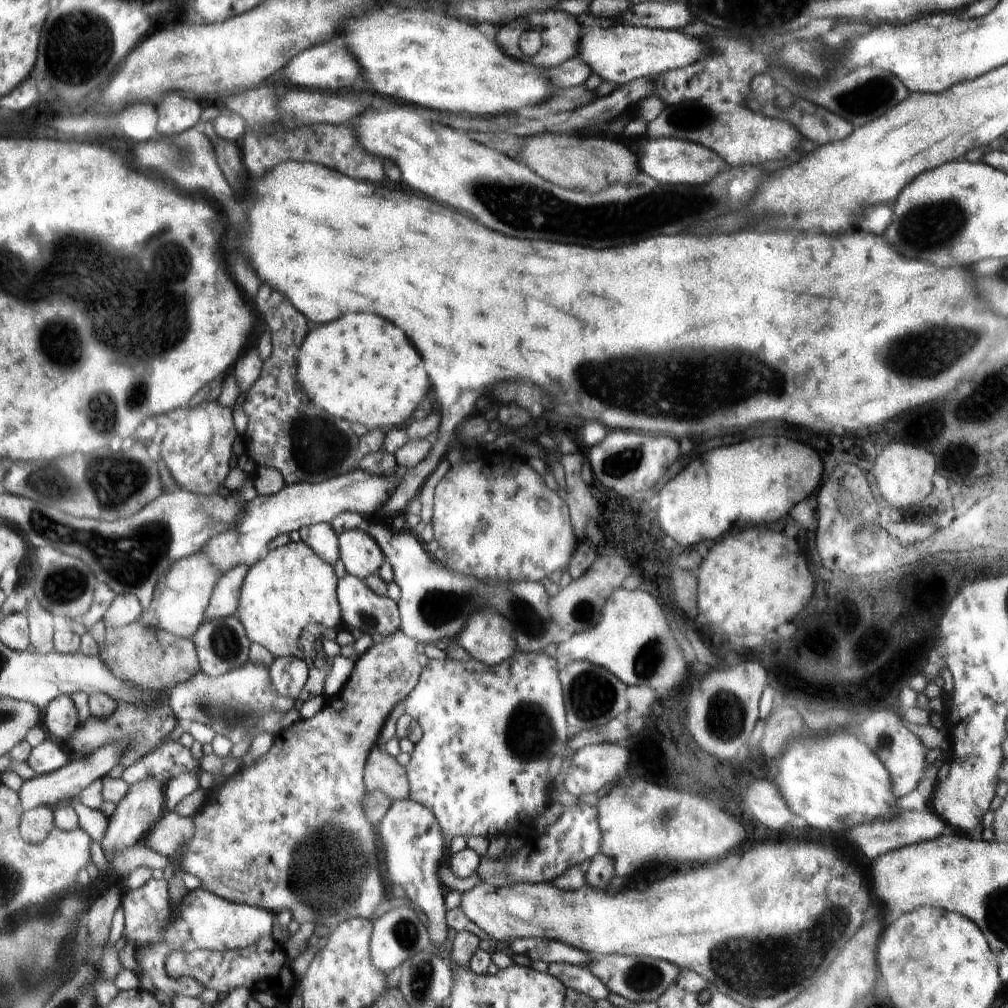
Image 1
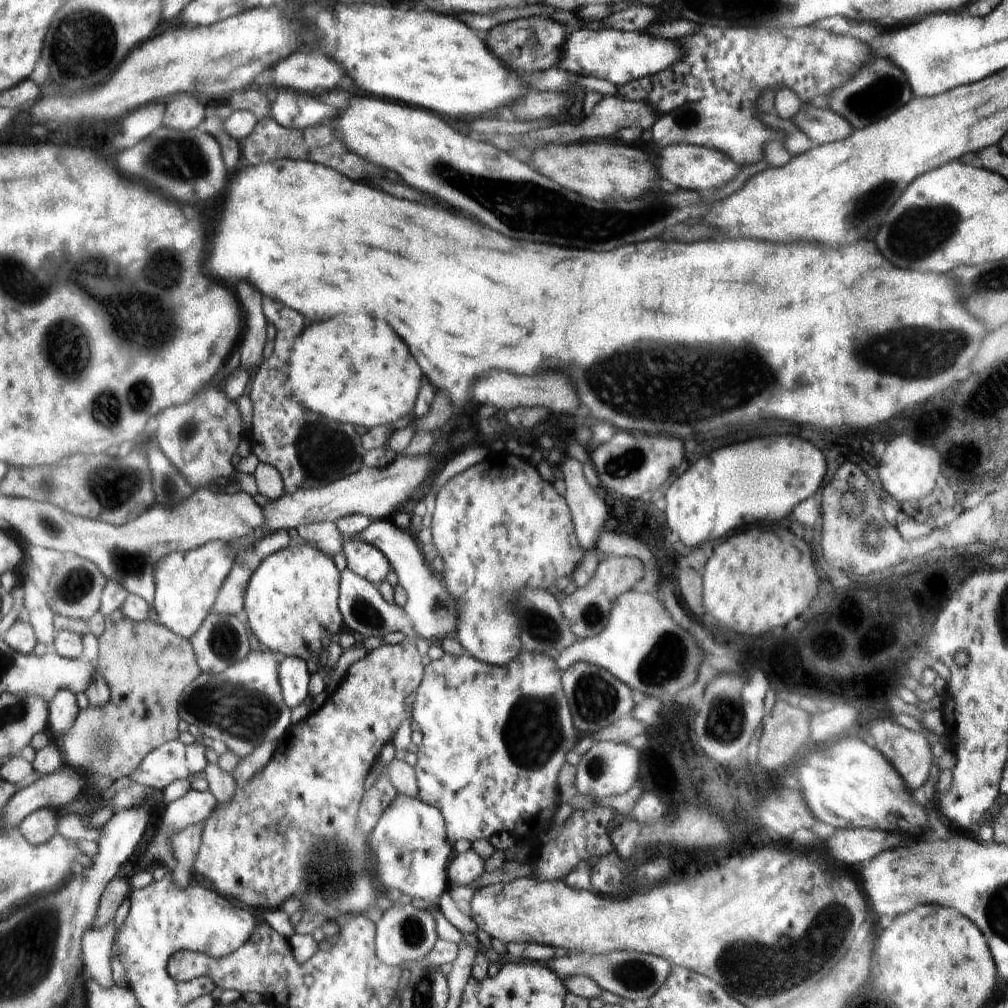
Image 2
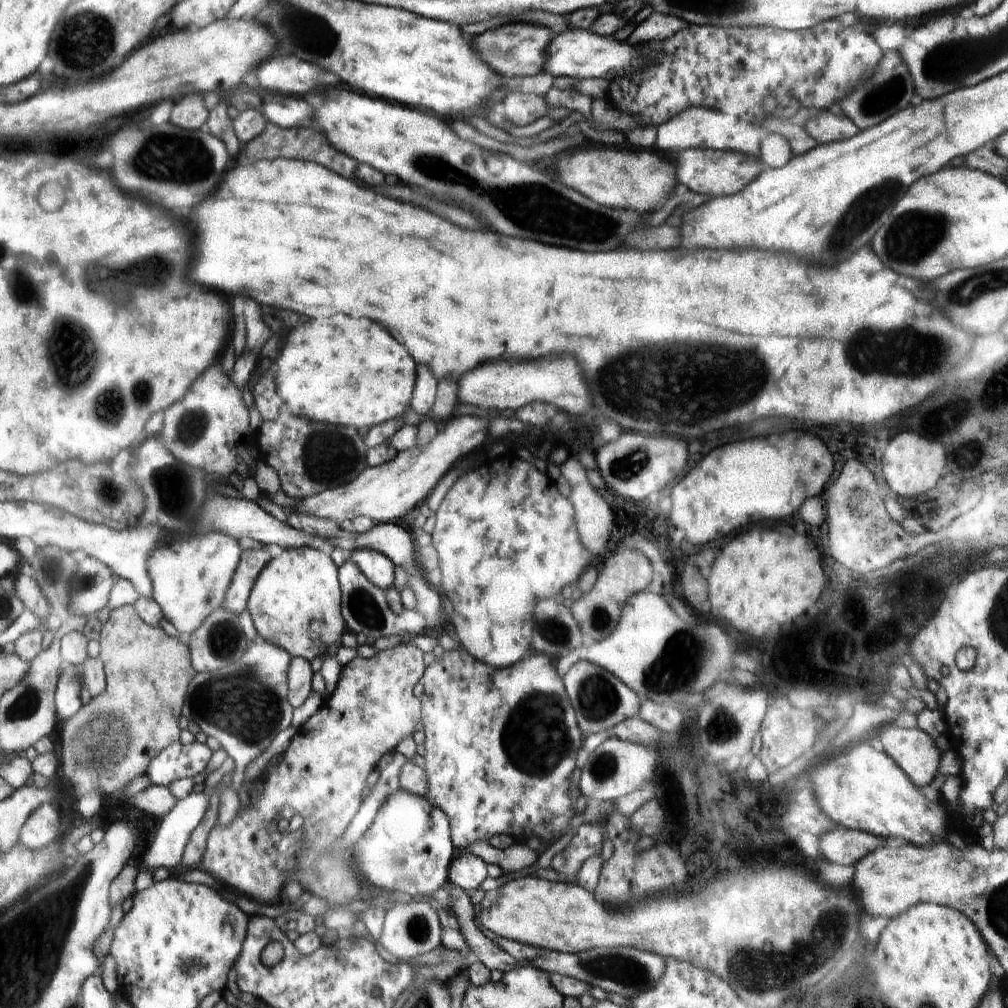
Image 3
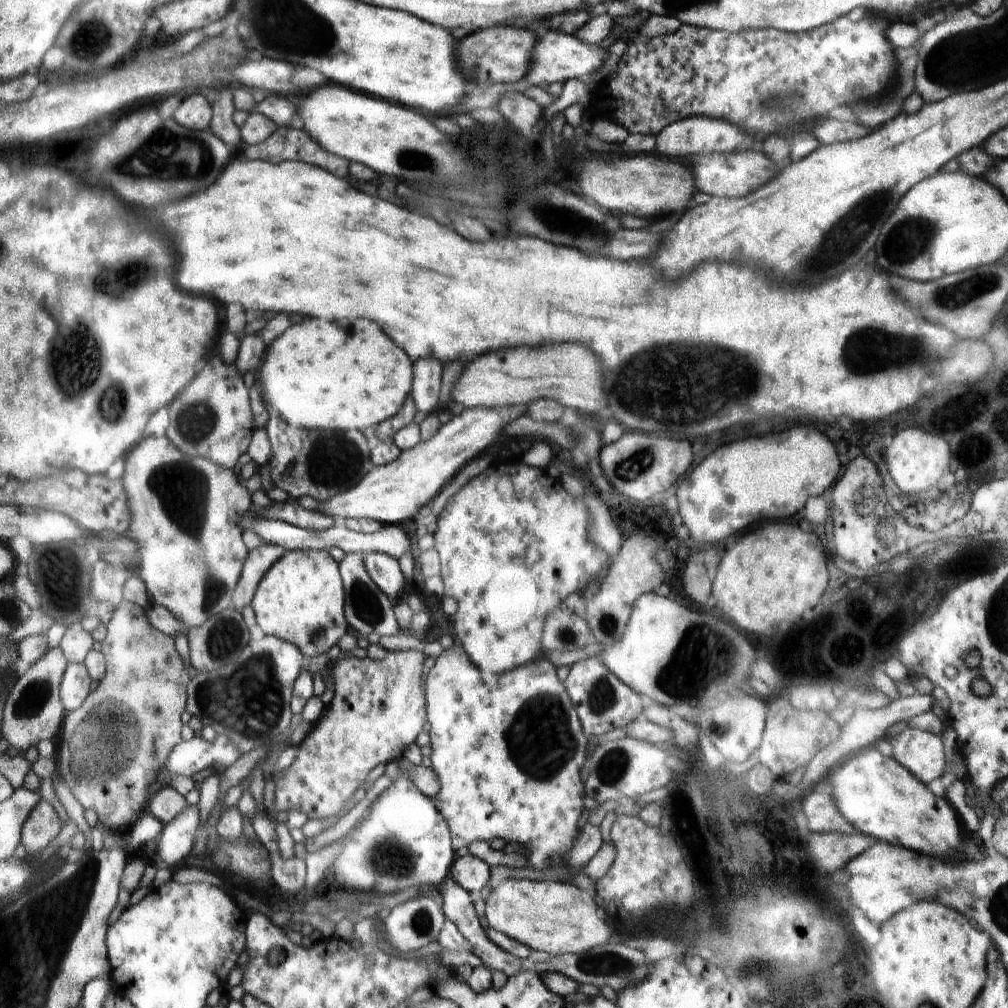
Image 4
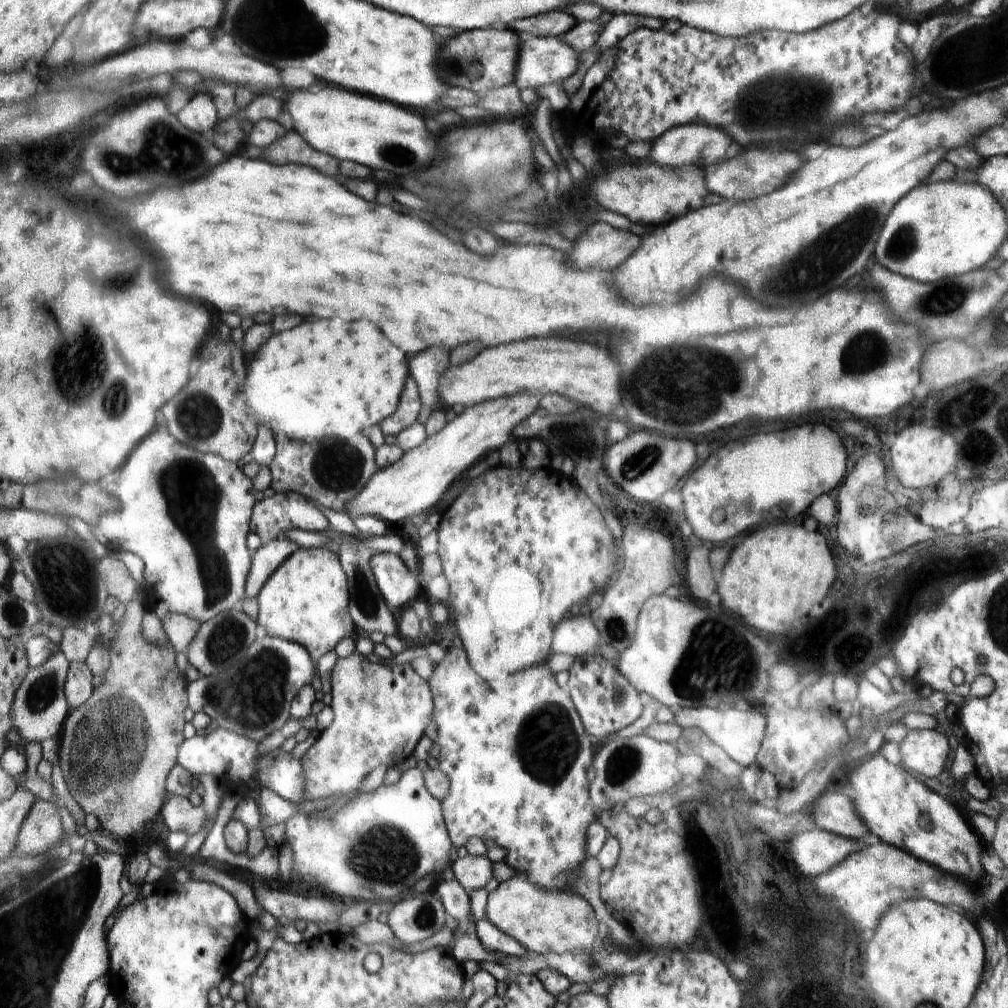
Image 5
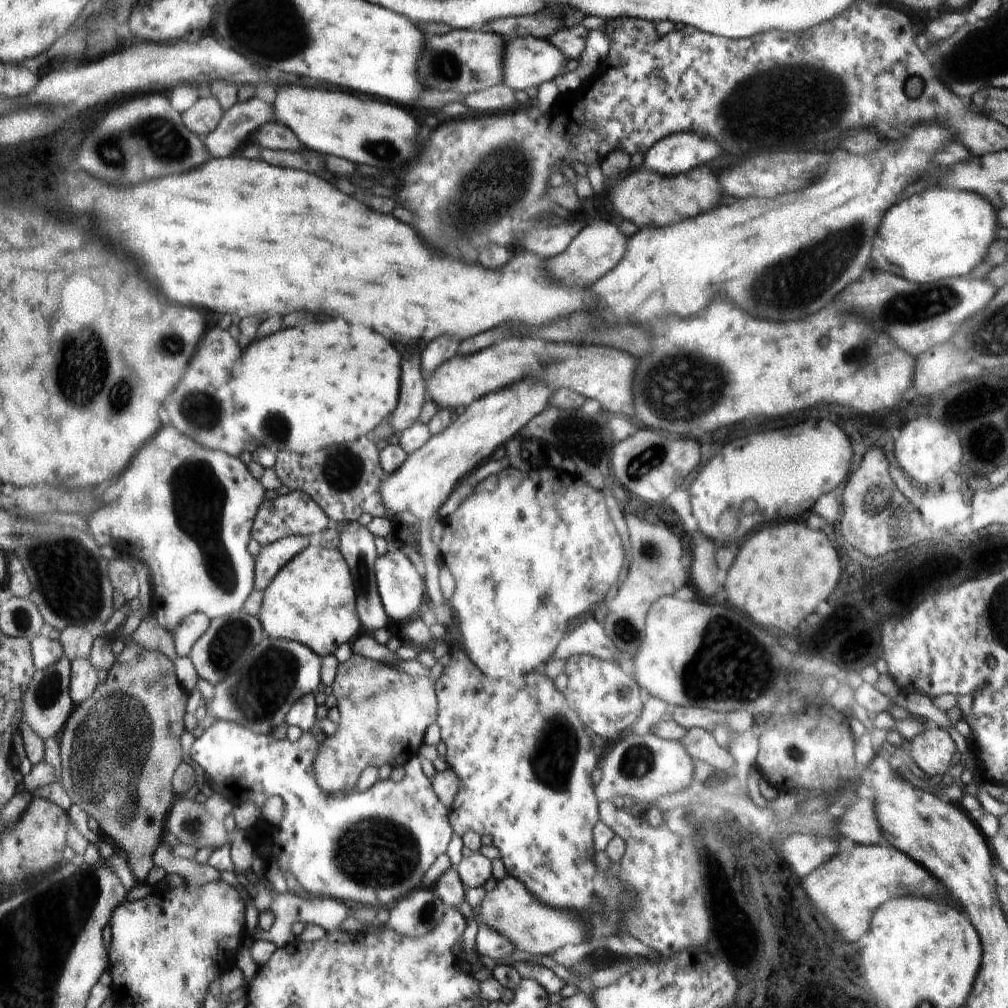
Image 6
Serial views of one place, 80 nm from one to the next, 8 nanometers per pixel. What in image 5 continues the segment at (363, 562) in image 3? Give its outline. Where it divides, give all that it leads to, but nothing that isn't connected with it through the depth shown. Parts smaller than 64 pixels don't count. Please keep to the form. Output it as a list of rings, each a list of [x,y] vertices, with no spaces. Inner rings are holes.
[[[376,553],[374,558],[371,558],[371,569],[375,570],[375,581],[378,588],[381,590],[383,597],[392,612],[396,610],[404,610],[408,604],[418,596],[418,580],[416,576],[406,568],[406,564],[400,560],[400,556],[394,556],[394,553]]]

